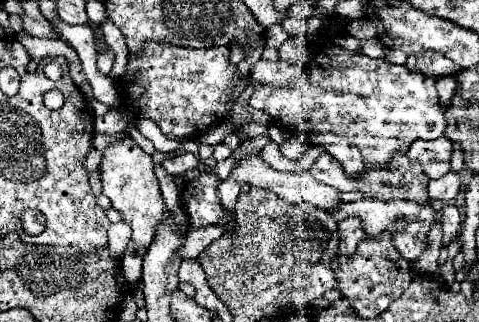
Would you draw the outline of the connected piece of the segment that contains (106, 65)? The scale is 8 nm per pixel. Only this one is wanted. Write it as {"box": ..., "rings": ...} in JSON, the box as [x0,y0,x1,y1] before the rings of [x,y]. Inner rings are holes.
{"box":[98,47,114,75],"rings":[[[104,47],[104,51],[98,51],[98,69],[102,75],[108,75],[114,63],[114,51],[110,47]]]}

